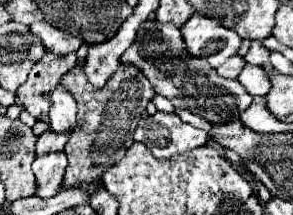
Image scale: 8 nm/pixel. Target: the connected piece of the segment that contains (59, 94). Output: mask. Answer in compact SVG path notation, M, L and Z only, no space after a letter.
M59 84L49 92L51 96L51 110L49 110L49 124L55 132L69 132L75 128L77 116L77 102L65 88Z

